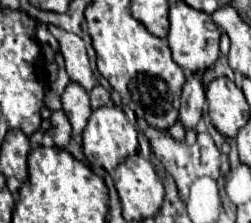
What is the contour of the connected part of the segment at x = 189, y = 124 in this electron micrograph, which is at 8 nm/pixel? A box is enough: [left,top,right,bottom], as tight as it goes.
[179,72,205,130]

